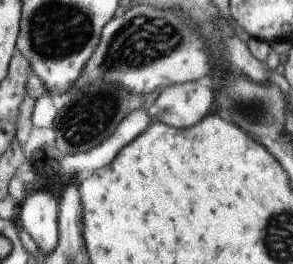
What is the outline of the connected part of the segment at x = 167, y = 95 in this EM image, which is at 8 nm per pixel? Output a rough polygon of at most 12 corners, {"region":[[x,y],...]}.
{"region":[[197,81],[163,89],[153,120],[189,128],[213,110],[213,92]]}

